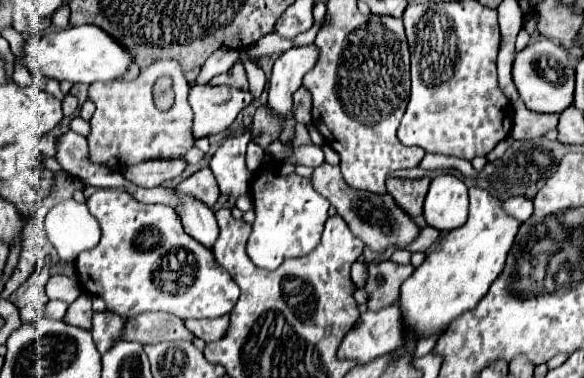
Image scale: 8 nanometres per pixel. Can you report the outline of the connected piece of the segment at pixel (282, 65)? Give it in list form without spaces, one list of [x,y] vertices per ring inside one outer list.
[[[304,45],[288,49],[274,63],[266,107],[282,123],[282,133],[278,139],[284,144],[289,144],[294,139],[296,127],[292,93],[302,85],[302,77],[306,75],[308,69],[314,67],[316,59],[318,59],[316,47]]]

